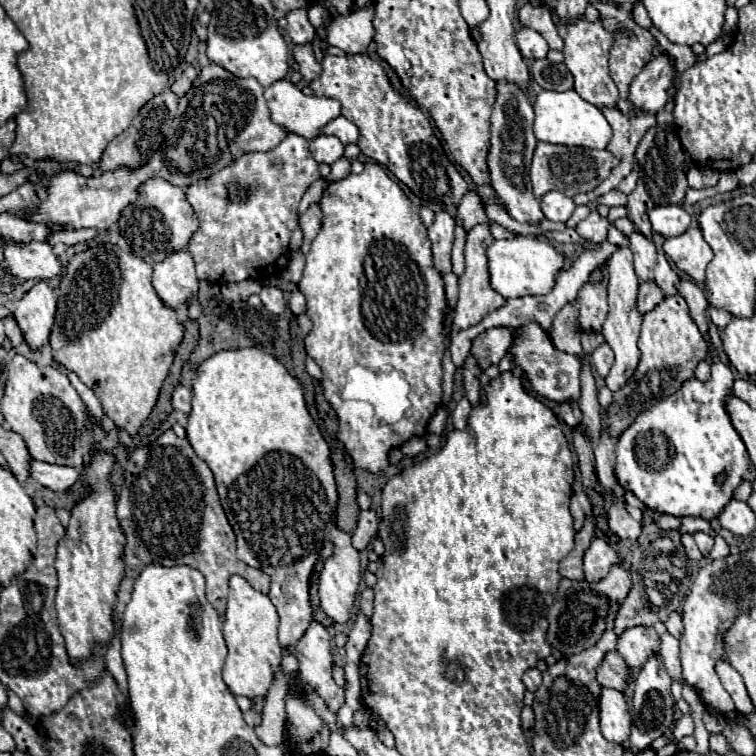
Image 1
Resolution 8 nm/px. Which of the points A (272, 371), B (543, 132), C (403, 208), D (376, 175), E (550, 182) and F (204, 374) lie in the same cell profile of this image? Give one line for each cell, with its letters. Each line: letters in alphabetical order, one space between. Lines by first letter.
A F
B
C D
E

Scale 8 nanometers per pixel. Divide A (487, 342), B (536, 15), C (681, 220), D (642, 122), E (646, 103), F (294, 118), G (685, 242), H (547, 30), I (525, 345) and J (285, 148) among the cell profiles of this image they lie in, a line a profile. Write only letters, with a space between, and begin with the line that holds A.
A
B H
C
D
E
F
G
I
J

